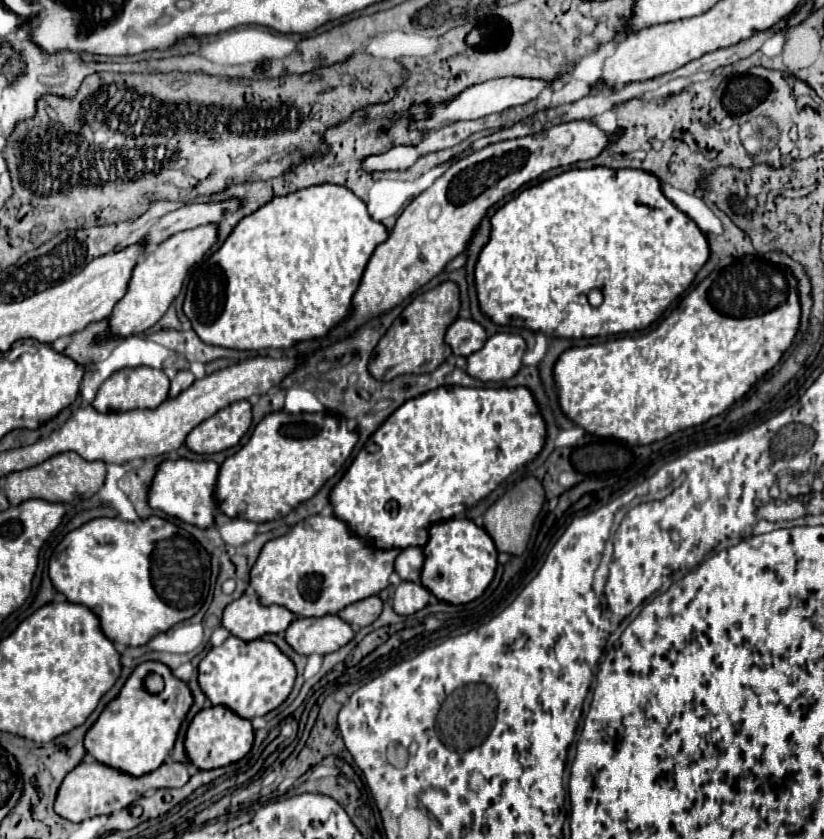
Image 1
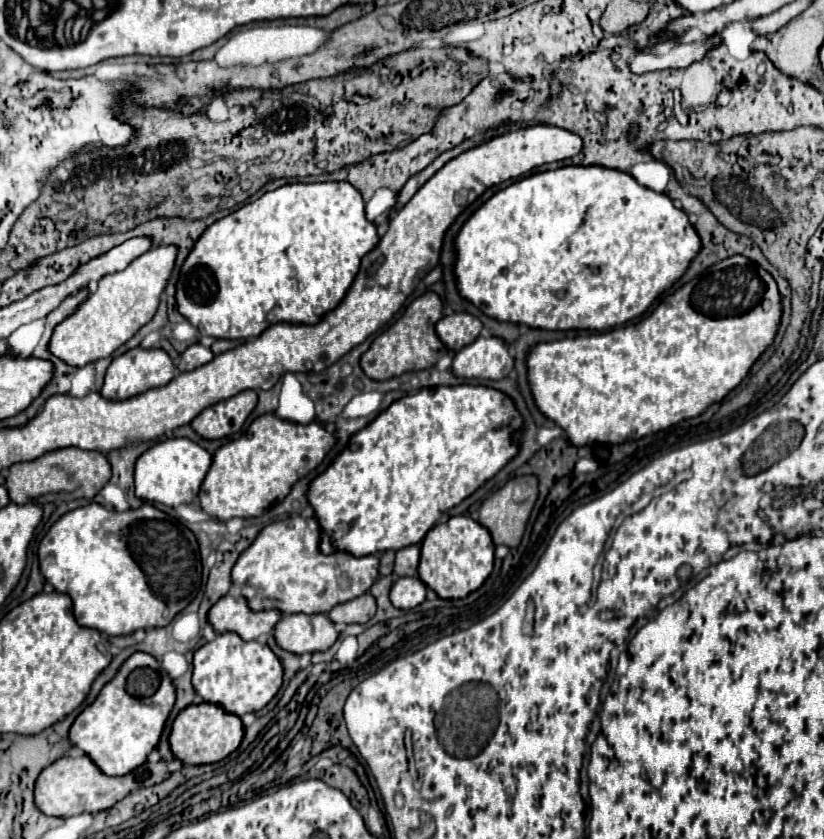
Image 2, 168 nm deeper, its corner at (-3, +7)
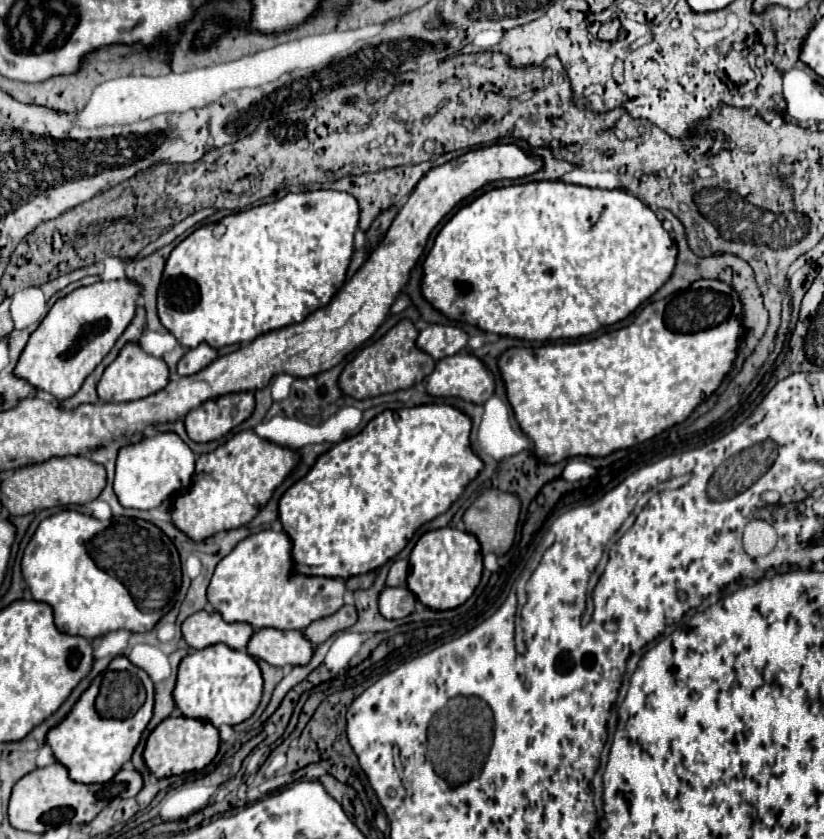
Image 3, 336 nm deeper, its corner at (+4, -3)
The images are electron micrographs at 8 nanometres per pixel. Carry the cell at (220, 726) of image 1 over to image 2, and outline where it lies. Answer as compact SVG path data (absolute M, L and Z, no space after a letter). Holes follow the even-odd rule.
M192 704L180 710L180 714L174 718L170 728L170 748L172 754L184 762L184 764L212 764L222 758L226 758L230 752L234 752L244 738L244 726L238 716L224 712L216 704Z

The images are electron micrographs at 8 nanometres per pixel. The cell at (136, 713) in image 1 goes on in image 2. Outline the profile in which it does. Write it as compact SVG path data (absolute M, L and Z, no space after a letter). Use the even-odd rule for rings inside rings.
M134 652L116 672L116 676L104 684L104 688L100 690L100 694L96 696L96 700L92 704L88 704L74 720L74 724L70 726L70 742L80 748L104 774L108 776L124 776L128 772L132 772L134 768L138 768L140 764L144 764L146 756L158 746L160 734L164 730L164 722L174 706L176 700L176 692L174 692L174 684L168 678L168 674L162 670L160 662L156 658L152 658L146 652Z

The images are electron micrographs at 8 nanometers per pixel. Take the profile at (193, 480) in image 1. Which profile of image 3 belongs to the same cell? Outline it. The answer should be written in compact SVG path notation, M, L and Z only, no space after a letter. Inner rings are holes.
M155 434L139 444L127 446L119 452L117 474L115 474L115 494L123 508L153 510L163 502L171 502L181 490L191 486L195 472L195 454L177 434Z

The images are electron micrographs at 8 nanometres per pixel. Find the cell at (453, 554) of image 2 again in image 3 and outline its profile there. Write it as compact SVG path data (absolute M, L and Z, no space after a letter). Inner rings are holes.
M439 528L425 532L409 556L407 586L417 600L431 610L451 610L461 606L479 586L483 572L483 556L477 538L457 528Z

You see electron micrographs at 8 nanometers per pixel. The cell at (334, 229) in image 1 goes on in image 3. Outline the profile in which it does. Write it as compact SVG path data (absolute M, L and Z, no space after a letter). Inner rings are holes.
M315 190L315 192L287 194L285 198L275 200L271 204L253 206L249 210L231 214L231 216L219 220L217 224L207 224L203 228L197 228L179 246L175 246L175 250L171 252L171 256L167 260L167 266L165 266L165 272L163 272L163 280L161 280L161 286L159 286L159 296L157 296L157 308L159 308L161 324L185 348L195 348L195 346L199 346L203 342L209 344L211 348L221 348L221 346L231 346L231 344L253 342L259 334L265 334L269 330L279 330L279 328L303 322L313 310L329 304L331 298L339 292L339 288L345 284L347 270L349 270L349 264L351 264L351 258L353 258L353 252L355 252L353 236L355 236L357 224L359 224L359 206L357 206L357 200L351 194L337 192L337 190Z

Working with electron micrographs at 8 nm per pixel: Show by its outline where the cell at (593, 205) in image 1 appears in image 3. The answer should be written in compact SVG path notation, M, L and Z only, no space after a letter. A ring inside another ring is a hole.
M563 180L555 182L529 182L521 186L509 188L495 188L491 192L481 194L469 206L463 206L437 234L433 248L425 258L425 276L423 276L423 296L449 320L461 320L471 326L481 328L483 332L493 332L501 336L511 336L519 340L561 340L561 338L583 338L591 336L605 326L613 326L633 314L645 300L649 300L673 274L677 264L677 244L663 228L661 220L655 212L645 206L639 198L631 196L625 190L601 190L589 186L567 184Z

